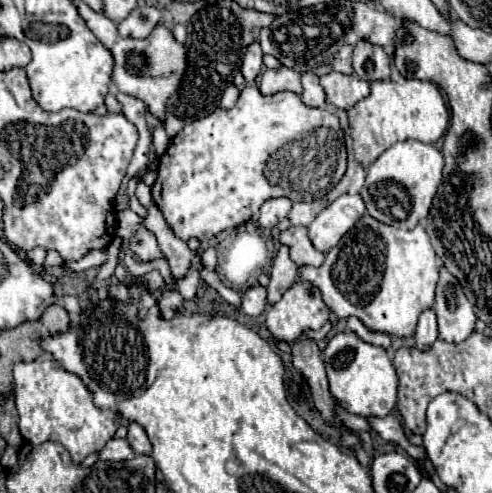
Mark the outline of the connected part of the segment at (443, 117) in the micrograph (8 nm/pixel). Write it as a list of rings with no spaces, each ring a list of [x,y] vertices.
[[[394,67],[394,81],[382,80],[372,82],[370,96],[360,100],[348,112],[348,122],[352,130],[354,158],[366,170],[382,152],[386,152],[392,144],[414,138],[424,144],[434,144],[442,138],[448,128],[448,110],[442,100],[440,88],[432,82],[408,79],[403,77]]]

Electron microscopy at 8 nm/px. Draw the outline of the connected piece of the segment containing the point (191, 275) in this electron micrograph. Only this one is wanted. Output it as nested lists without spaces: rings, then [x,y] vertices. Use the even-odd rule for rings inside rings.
[[[193,269],[190,270],[185,277],[176,281],[180,294],[183,296],[183,298],[190,300],[195,297],[199,279],[199,271]]]

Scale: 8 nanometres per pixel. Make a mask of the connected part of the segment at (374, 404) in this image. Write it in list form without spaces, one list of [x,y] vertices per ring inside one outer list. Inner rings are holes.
[[[340,332],[328,342],[324,350],[324,362],[330,392],[346,412],[358,414],[362,418],[384,418],[392,412],[396,406],[398,378],[384,348],[362,342],[354,332]]]

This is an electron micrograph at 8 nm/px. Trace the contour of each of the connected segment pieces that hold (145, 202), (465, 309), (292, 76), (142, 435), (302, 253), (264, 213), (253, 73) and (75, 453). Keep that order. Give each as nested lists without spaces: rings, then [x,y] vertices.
[[[141,180],[138,183],[140,183],[140,184],[137,185],[135,195],[138,198],[139,202],[142,206],[150,207],[153,204],[151,187],[146,185]]]
[[[446,266],[440,270],[440,280],[436,286],[436,304],[432,308],[438,316],[440,338],[446,342],[462,342],[474,332],[476,314],[468,302],[460,282],[448,272]]]
[[[280,66],[276,70],[266,70],[260,76],[260,92],[262,94],[274,94],[280,90],[290,90],[296,94],[302,94],[302,82],[300,74],[292,68]]]
[[[130,422],[128,426],[128,438],[130,446],[134,448],[136,454],[152,454],[152,444],[150,444],[150,438],[148,434],[144,432],[144,428],[138,424],[138,422]]]
[[[292,226],[280,234],[280,242],[290,248],[290,258],[302,266],[320,266],[326,258],[324,252],[316,250],[308,238],[308,230],[304,226]]]
[[[270,198],[262,204],[260,208],[260,216],[258,216],[258,224],[262,228],[272,228],[276,226],[280,220],[284,220],[288,216],[288,212],[292,210],[292,200],[290,198]]]
[[[252,42],[248,46],[244,62],[242,62],[242,74],[244,74],[246,82],[254,82],[256,76],[260,74],[260,68],[262,68],[262,50],[260,50],[258,42]]]
[[[42,354],[34,362],[18,362],[14,366],[14,396],[22,436],[30,444],[42,444],[48,440],[64,444],[74,464],[80,464],[88,454],[102,450],[118,430],[118,412],[100,410],[92,402],[92,394],[82,378],[66,372],[50,354]]]

